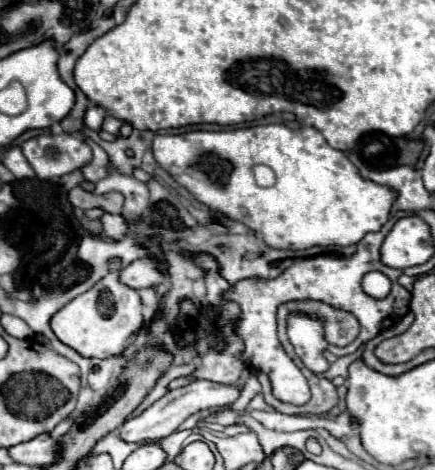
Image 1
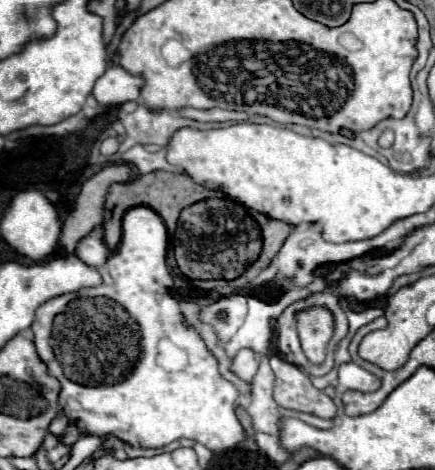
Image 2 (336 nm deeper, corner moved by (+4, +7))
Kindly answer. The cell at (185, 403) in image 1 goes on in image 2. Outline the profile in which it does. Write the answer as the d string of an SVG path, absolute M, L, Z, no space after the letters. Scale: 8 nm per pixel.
M241 350L233 362L231 362L231 372L237 374L241 380L245 382L251 382L251 378L255 376L257 372L257 366L259 366L259 356L253 352L253 350Z

